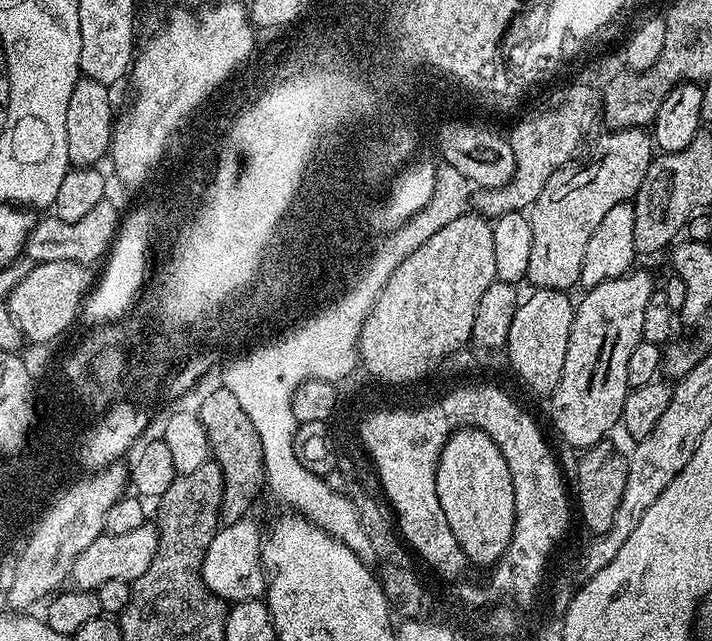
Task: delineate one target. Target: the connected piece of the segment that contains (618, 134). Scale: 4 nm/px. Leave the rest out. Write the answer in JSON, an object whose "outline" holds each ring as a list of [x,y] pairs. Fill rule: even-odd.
{"outline":[[[622,128],[605,131],[605,136],[592,148],[592,153],[567,168],[550,174],[550,182],[532,203],[532,241],[527,279],[536,283],[537,289],[568,290],[580,279],[582,258],[590,234],[606,218],[616,204],[635,197],[646,170],[654,159],[654,140],[643,128]],[[581,163],[581,164],[580,164]]]}

